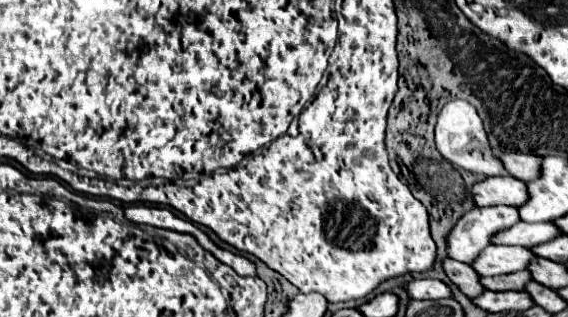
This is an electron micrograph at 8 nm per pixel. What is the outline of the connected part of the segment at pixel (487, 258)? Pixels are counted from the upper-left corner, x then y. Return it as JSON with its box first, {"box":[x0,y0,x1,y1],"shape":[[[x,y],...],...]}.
{"box":[471,245,531,277],"shape":[[[487,245],[477,259],[471,263],[477,275],[491,277],[491,275],[507,275],[521,269],[527,269],[531,261],[531,251],[517,245]]]}

